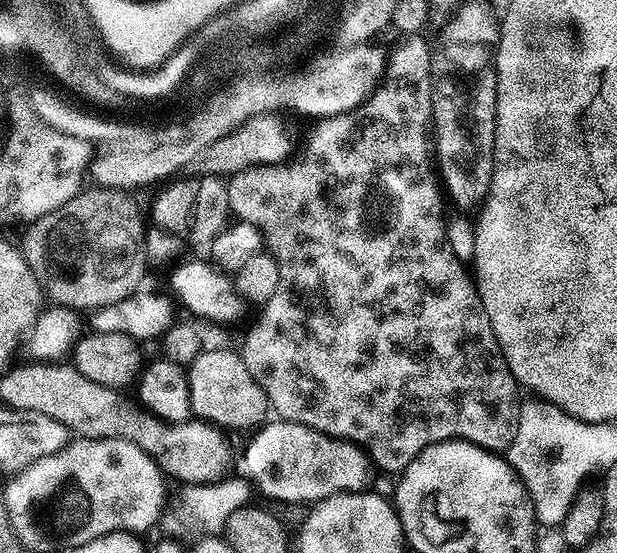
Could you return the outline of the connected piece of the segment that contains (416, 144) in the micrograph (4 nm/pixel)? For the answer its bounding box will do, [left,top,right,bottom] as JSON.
[227,33,519,476]

